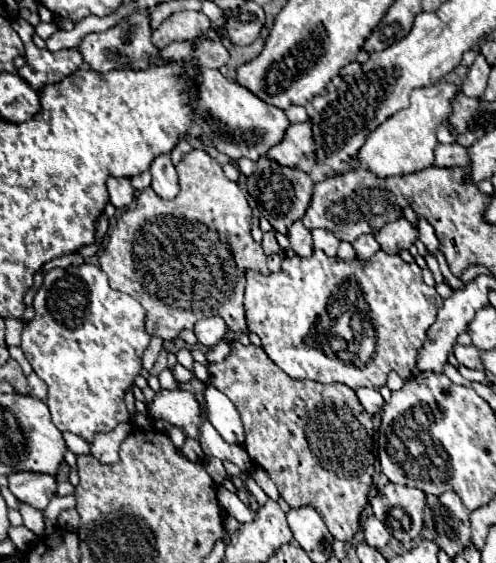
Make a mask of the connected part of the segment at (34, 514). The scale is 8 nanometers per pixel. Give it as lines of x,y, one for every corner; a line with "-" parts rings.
20,501
20,515
24,519
26,529
30,529
36,537
44,535
44,515
40,509
34,509
32,505

